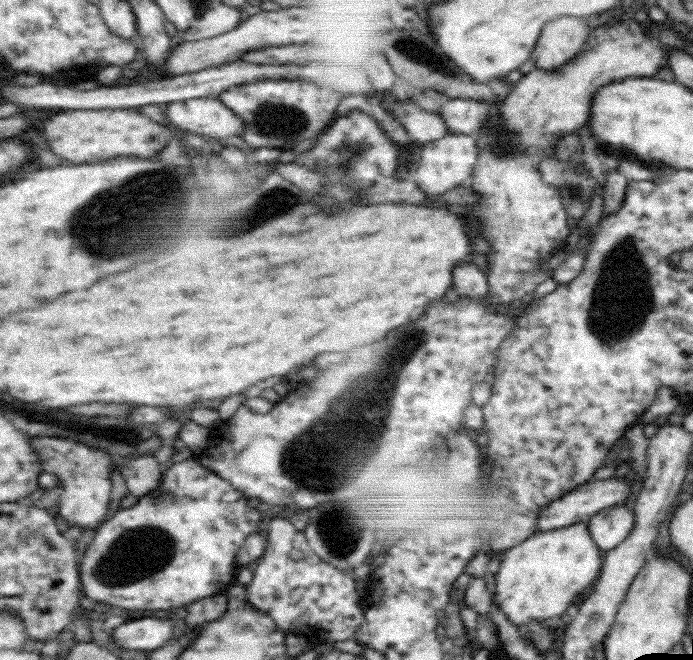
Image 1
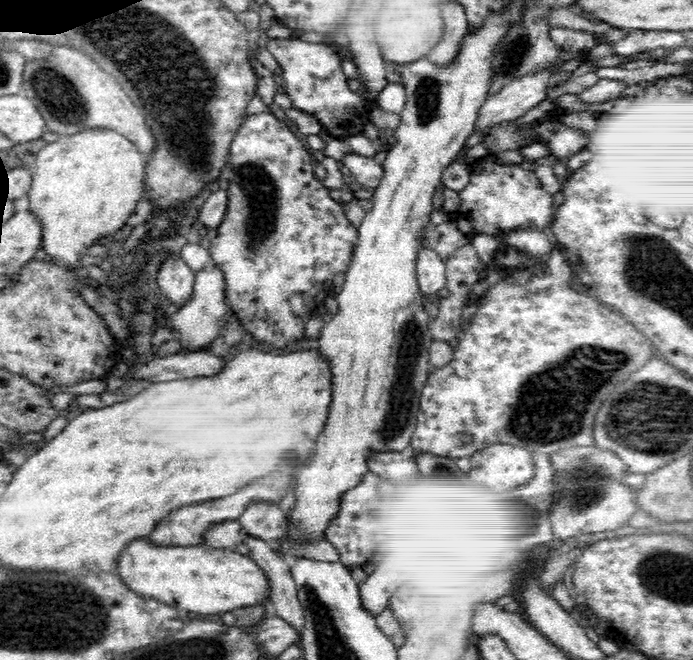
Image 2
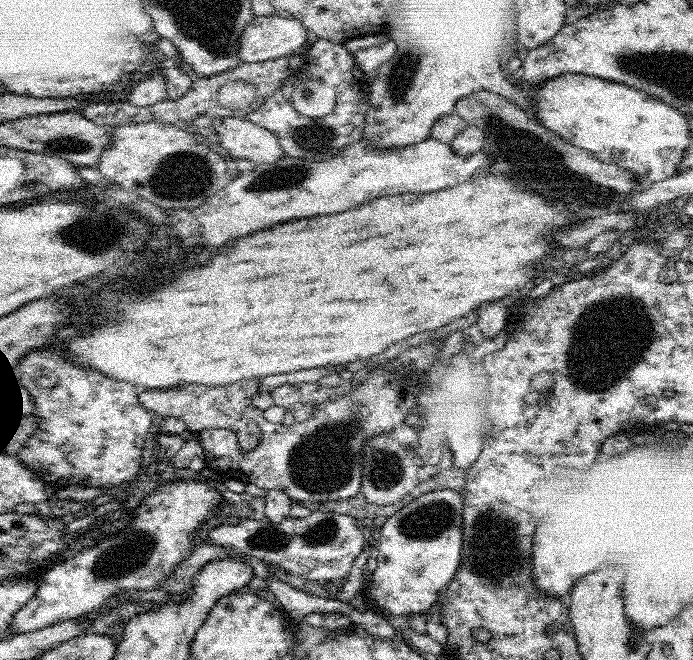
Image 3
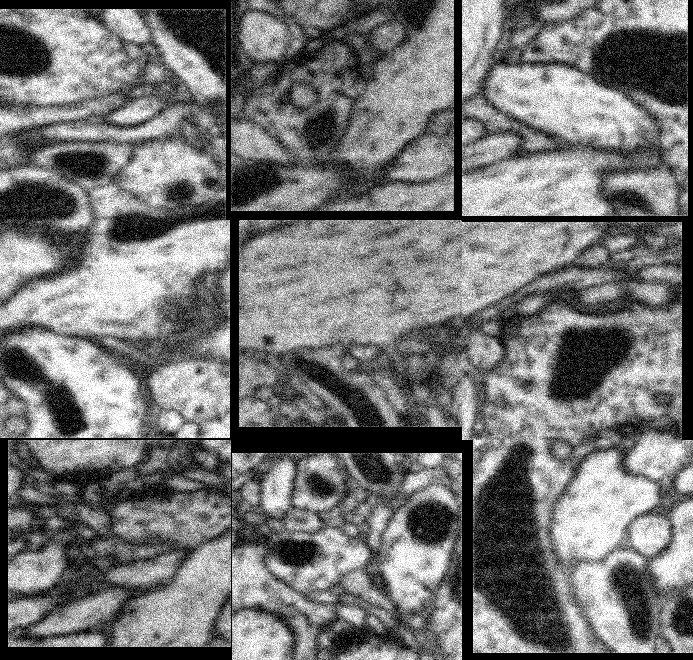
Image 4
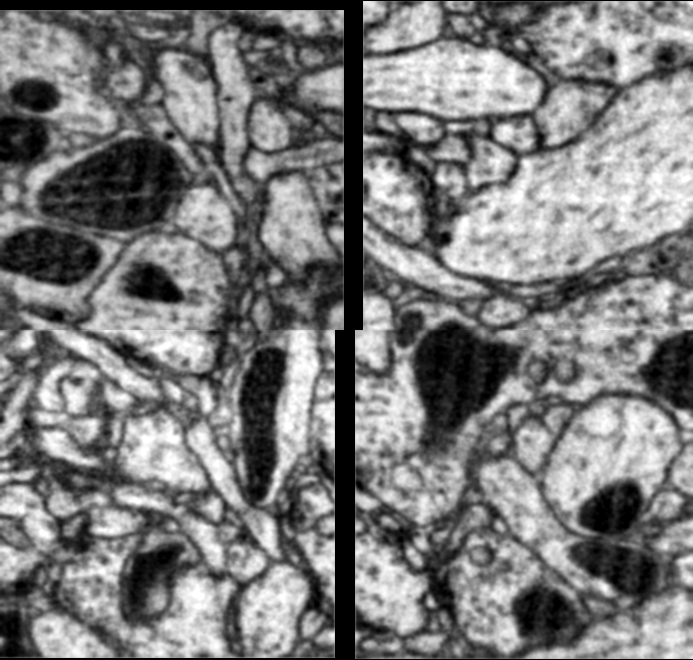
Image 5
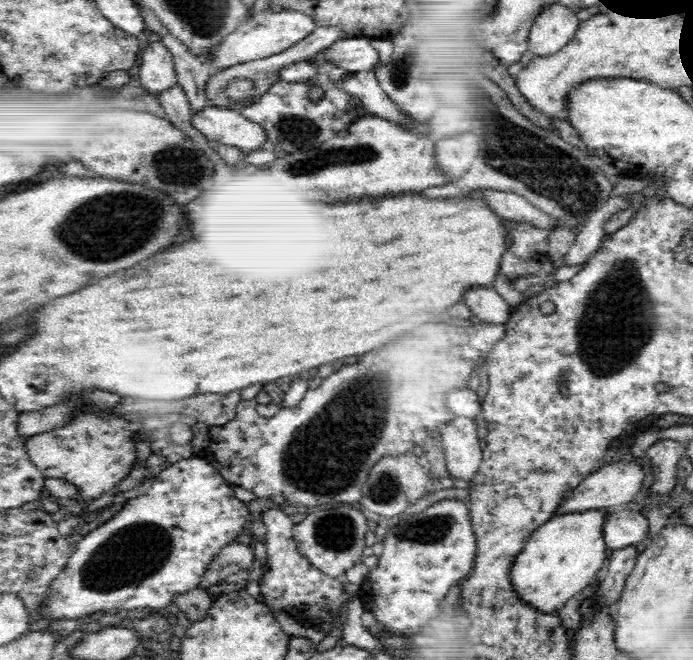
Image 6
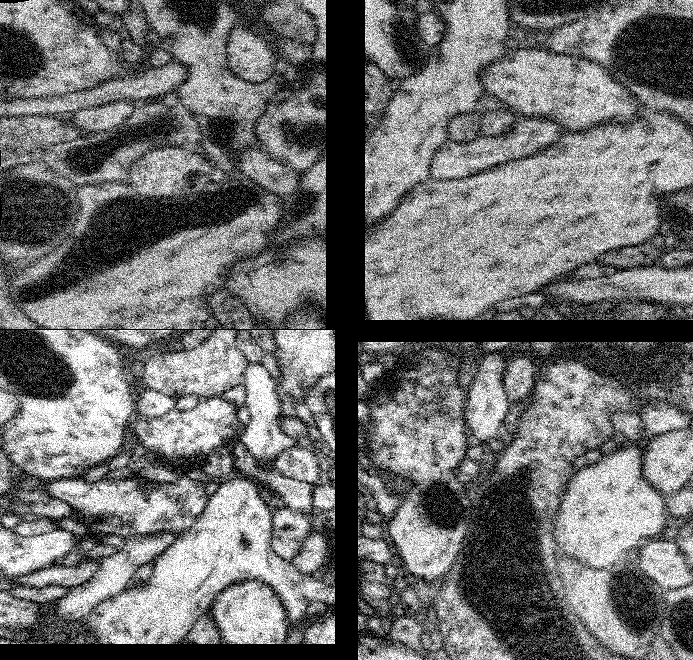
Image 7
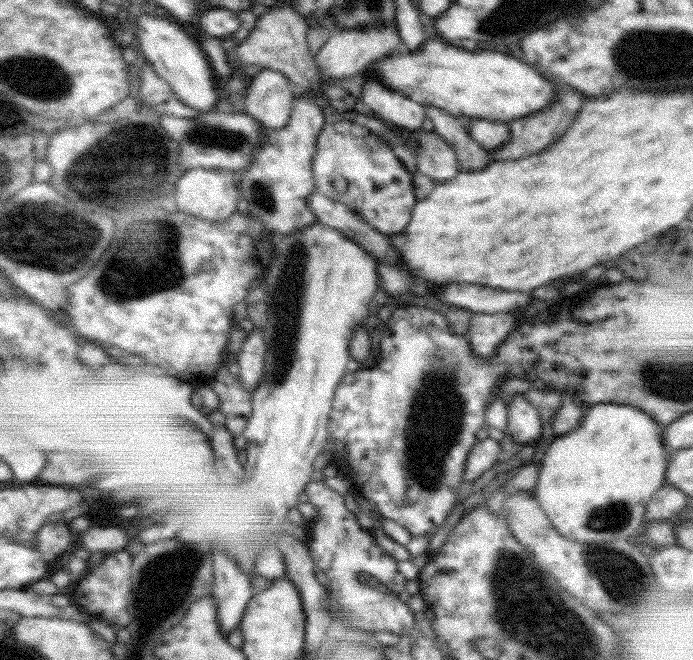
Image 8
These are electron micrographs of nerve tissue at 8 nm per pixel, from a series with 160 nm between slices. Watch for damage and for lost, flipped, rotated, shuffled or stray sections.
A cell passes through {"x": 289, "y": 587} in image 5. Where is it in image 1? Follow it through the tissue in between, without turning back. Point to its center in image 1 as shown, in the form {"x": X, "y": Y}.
{"x": 234, "y": 656}

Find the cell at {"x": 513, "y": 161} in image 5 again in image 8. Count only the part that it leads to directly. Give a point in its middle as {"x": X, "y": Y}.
{"x": 472, "y": 157}

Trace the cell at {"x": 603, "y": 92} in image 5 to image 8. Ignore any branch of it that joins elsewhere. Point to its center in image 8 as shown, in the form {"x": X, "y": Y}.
{"x": 530, "y": 136}

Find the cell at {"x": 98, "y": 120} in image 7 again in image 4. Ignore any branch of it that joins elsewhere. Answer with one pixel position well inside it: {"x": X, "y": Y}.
{"x": 140, "y": 111}

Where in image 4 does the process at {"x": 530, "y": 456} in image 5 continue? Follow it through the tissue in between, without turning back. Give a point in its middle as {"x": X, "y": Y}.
{"x": 485, "y": 351}

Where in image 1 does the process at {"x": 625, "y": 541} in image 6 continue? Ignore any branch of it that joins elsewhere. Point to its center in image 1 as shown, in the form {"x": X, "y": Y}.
{"x": 608, "y": 528}

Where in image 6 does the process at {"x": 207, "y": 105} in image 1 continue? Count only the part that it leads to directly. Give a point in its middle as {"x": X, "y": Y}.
{"x": 224, "y": 125}

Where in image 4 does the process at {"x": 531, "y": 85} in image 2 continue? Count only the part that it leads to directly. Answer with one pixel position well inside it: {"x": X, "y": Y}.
{"x": 91, "y": 612}

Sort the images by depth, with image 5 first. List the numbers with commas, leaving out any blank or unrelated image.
5, 8, 2, 7, 4, 3, 6, 1

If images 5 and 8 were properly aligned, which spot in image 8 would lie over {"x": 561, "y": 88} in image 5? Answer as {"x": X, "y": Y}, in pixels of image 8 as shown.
{"x": 545, "y": 87}

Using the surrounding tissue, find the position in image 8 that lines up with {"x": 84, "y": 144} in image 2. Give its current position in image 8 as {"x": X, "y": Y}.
{"x": 598, "y": 530}

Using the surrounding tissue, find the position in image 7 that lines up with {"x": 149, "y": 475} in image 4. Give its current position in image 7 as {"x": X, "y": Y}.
{"x": 130, "y": 472}

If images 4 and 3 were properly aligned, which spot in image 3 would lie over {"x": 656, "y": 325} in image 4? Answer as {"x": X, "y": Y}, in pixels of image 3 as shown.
{"x": 667, "y": 324}

